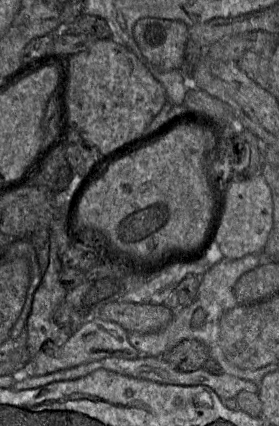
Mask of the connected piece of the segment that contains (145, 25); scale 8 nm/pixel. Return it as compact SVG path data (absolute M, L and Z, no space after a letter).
M147 17L136 22L133 36L147 62L160 71L171 71L183 67L188 30L189 27L182 21Z

